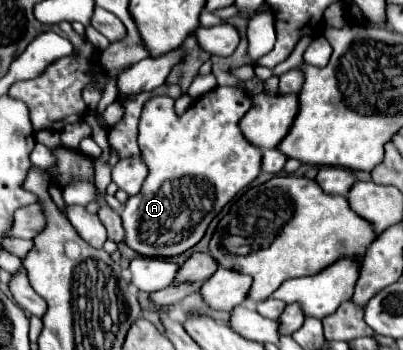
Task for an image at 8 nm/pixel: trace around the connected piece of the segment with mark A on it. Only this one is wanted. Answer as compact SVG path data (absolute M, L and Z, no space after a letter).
M217 86L199 96L183 116L175 114L173 100L167 96L155 96L145 104L139 122L139 148L143 160L147 162L149 176L141 192L129 196L121 210L125 244L131 250L147 258L171 258L187 252L203 238L209 222L221 212L221 208L257 178L261 172L261 150L251 146L237 126L249 108L249 96L233 86Z

